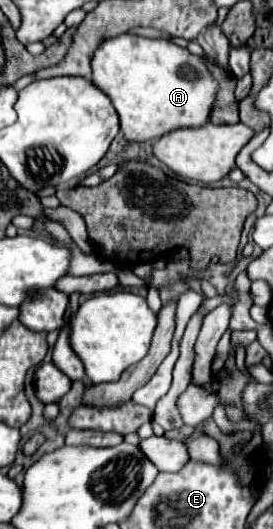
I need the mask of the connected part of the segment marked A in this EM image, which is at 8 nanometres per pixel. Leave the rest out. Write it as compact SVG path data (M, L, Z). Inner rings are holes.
M129 33L105 39L91 59L91 69L91 83L111 99L121 121L121 131L129 141L153 141L157 135L173 131L173 127L199 127L201 123L209 121L211 103L217 93L217 81L211 77L201 57L191 55L187 49L177 47L167 39L147 39Z

